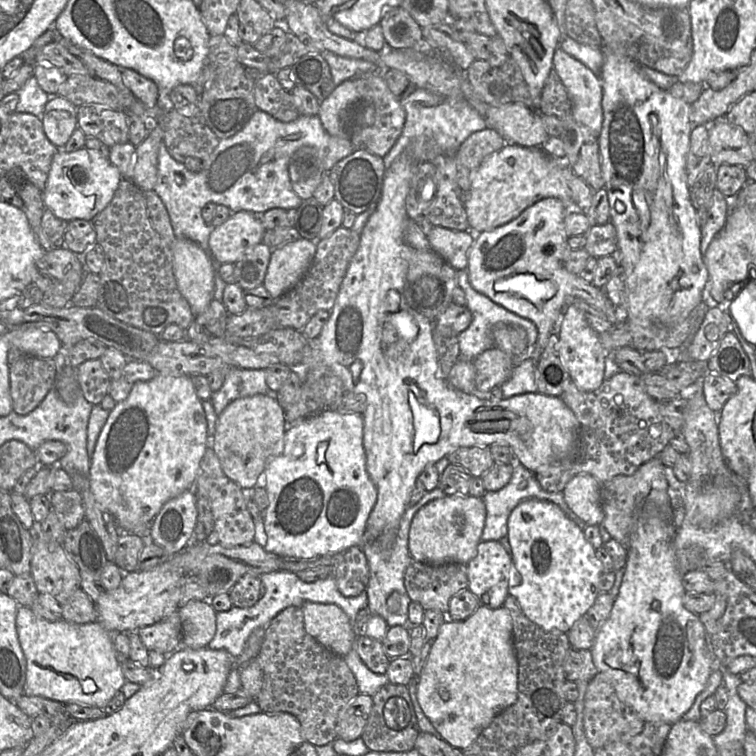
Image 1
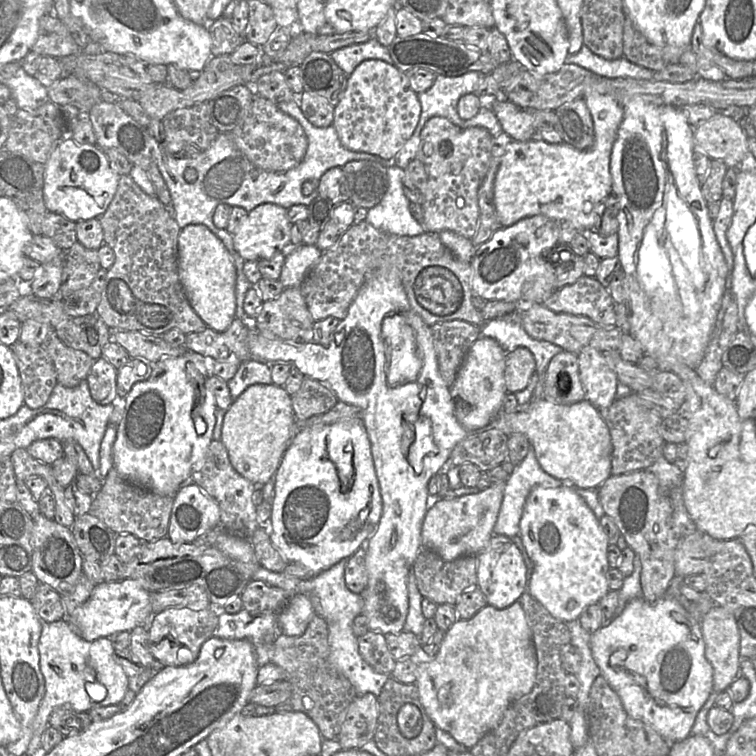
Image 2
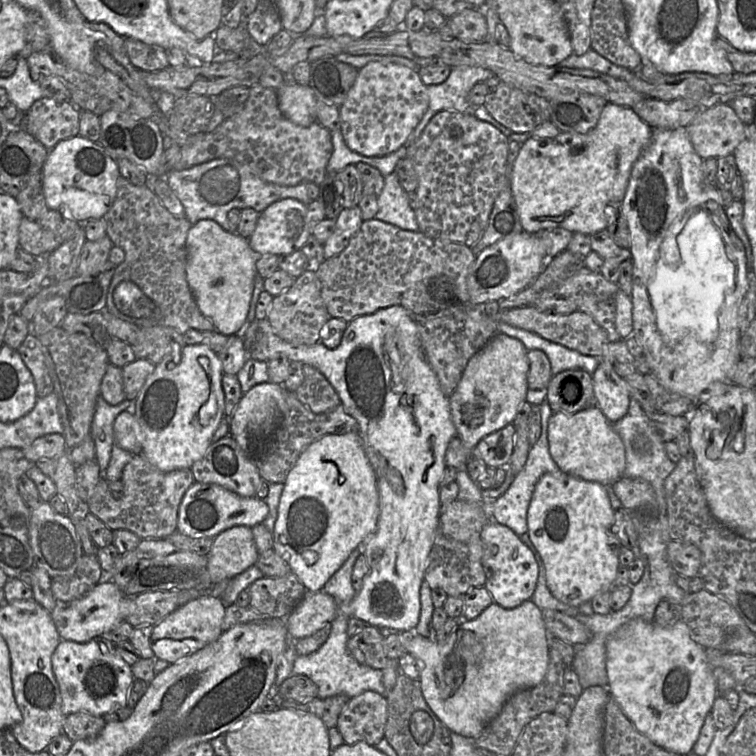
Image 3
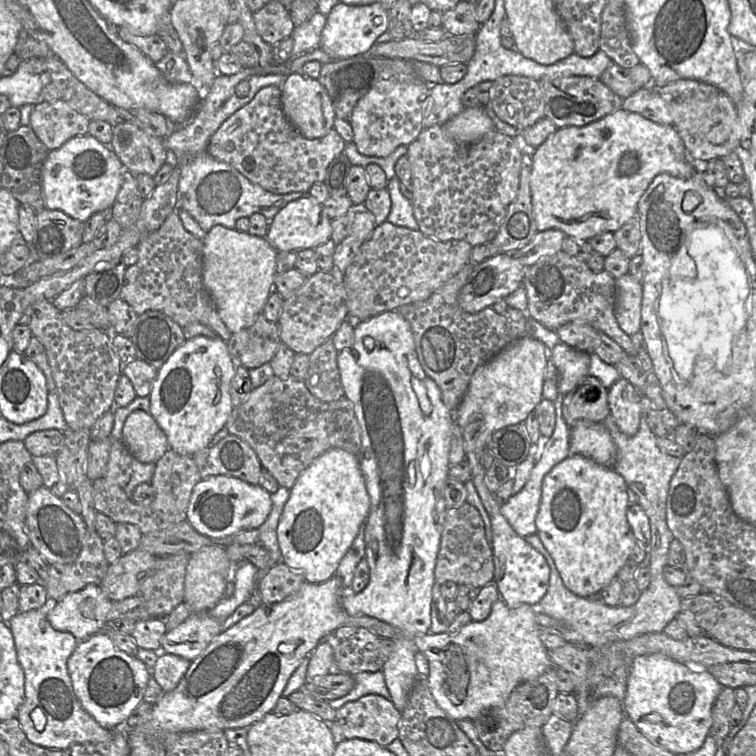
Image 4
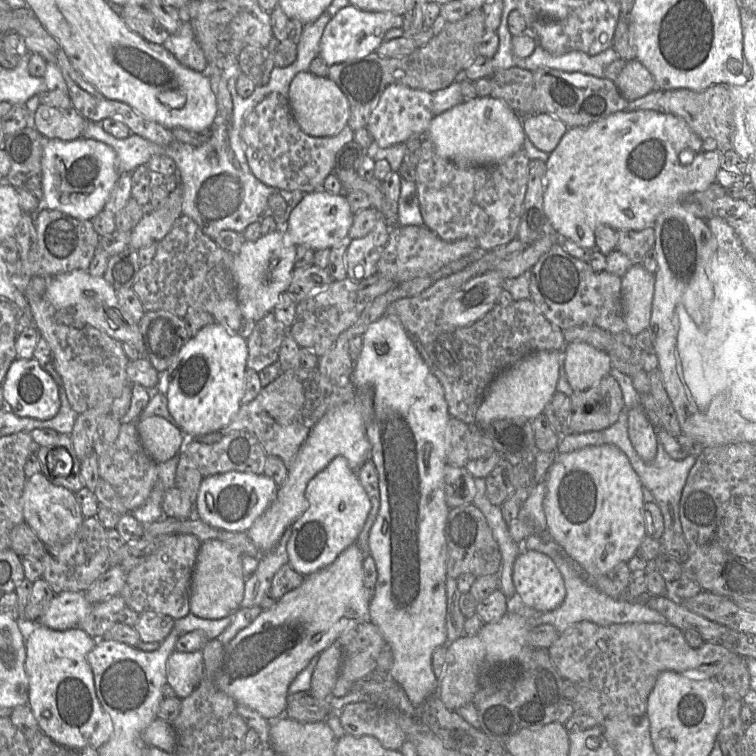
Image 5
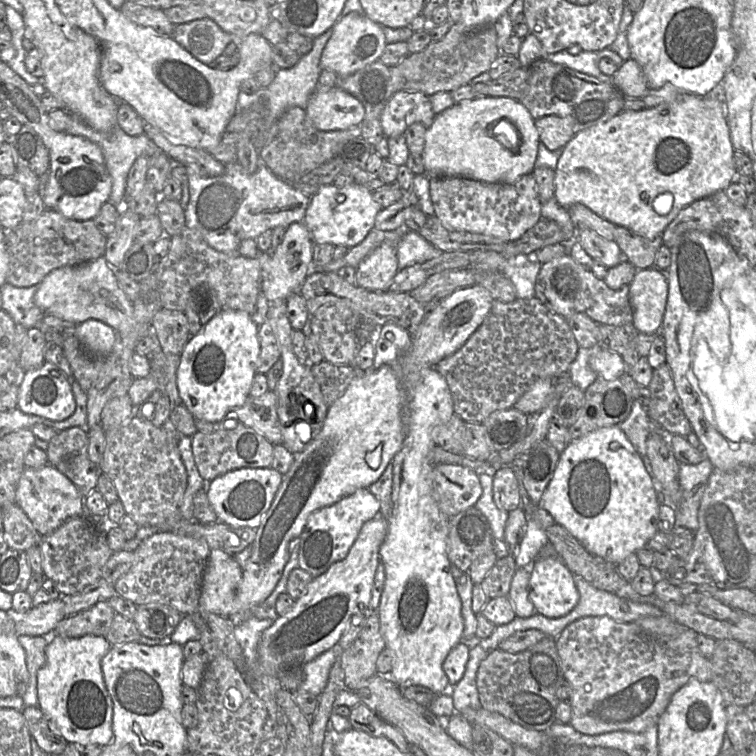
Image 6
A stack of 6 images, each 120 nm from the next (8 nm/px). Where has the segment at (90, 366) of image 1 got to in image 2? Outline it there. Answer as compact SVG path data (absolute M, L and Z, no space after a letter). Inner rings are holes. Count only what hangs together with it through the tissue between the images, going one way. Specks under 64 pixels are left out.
M103 358L95 361L86 378L90 394L99 405L108 405L117 396L118 370Z

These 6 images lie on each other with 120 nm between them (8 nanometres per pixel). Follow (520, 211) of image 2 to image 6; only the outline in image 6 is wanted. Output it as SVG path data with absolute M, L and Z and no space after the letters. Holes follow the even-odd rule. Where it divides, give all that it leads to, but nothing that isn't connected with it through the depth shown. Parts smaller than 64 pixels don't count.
M721 85L720 91L717 93L708 93L705 96L685 93L676 101L661 104L656 107L632 111L622 110L601 124L575 133L571 140L562 148L561 156L559 157L557 167L554 170L555 189L553 197L557 203L564 208L569 208L571 205L577 203L583 204L592 212L616 226L625 227L647 239L654 239L663 233L684 207L718 191L724 191L727 186L734 181L737 176L733 159L734 152L735 150L730 140L726 119L726 106L722 99ZM576 229L574 240L581 245L593 260L600 261L607 268L627 261L614 240L606 240L592 230Z

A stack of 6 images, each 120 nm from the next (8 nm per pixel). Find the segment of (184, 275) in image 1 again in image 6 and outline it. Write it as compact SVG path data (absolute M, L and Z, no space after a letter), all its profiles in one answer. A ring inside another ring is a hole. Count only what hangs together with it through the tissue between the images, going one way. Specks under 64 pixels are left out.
M303 222L292 223L286 228L283 241L275 251L267 255L262 265L261 293L271 303L276 300L286 300L308 276L308 269L313 259L312 236Z

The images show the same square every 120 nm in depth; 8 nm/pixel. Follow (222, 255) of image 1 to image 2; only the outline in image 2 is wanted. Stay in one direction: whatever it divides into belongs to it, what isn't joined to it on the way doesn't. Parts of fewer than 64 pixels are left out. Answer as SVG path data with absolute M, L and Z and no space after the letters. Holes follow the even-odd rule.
M273 203L258 205L248 212L232 234L233 247L245 261L259 261L277 253L285 253L288 249L293 249L292 227L286 208Z

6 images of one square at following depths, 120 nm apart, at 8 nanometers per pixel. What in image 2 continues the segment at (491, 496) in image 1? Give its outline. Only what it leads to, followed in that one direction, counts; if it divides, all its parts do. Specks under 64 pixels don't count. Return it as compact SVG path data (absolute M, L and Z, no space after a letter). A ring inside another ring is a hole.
M531 447L523 460L506 480L503 499L493 526L493 535L513 537L519 535L520 519L526 499L536 486L556 488L562 481L546 473L537 461L534 449Z

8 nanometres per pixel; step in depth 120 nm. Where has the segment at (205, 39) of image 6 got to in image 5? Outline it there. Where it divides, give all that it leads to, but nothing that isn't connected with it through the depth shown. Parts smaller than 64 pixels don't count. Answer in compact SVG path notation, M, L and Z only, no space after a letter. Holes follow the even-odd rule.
M183 21L178 32L170 35L163 46L182 65L197 72L204 72L206 58L189 21Z

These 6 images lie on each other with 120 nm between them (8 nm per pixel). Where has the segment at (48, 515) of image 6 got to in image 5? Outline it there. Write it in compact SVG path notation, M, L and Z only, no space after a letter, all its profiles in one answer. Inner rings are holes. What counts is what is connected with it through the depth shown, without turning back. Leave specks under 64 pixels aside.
M42 472L26 479L22 496L22 511L24 522L45 546L66 542L73 537L84 520L75 493L54 485Z

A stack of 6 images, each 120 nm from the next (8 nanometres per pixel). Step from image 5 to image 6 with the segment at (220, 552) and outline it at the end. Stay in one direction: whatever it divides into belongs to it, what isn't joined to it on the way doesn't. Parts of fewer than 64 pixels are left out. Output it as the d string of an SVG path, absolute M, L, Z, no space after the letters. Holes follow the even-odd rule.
M211 549L203 573L199 607L223 617L237 613L241 581L242 568L234 556Z

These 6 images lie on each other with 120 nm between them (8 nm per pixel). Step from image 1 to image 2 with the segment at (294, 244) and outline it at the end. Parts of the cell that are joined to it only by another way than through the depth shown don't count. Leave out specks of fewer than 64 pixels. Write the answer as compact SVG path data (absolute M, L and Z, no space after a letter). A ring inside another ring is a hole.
M298 245L288 249L285 252L285 261L278 280L284 288L299 287L321 254L316 245Z

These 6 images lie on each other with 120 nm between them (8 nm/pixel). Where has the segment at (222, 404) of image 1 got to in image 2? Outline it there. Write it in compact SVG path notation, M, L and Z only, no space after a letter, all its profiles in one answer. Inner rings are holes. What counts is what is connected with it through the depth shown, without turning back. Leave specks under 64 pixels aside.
M246 360L239 365L236 374L227 383L233 401L254 384L272 384L270 363Z

